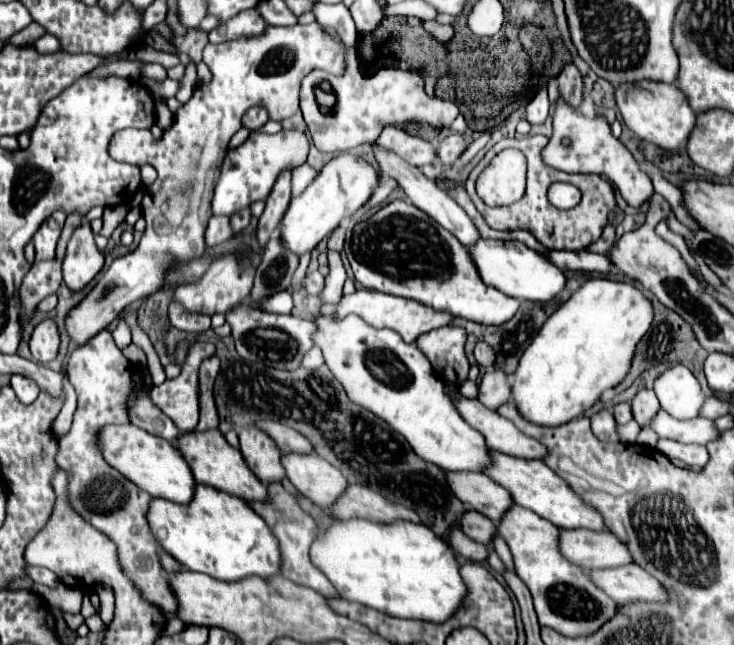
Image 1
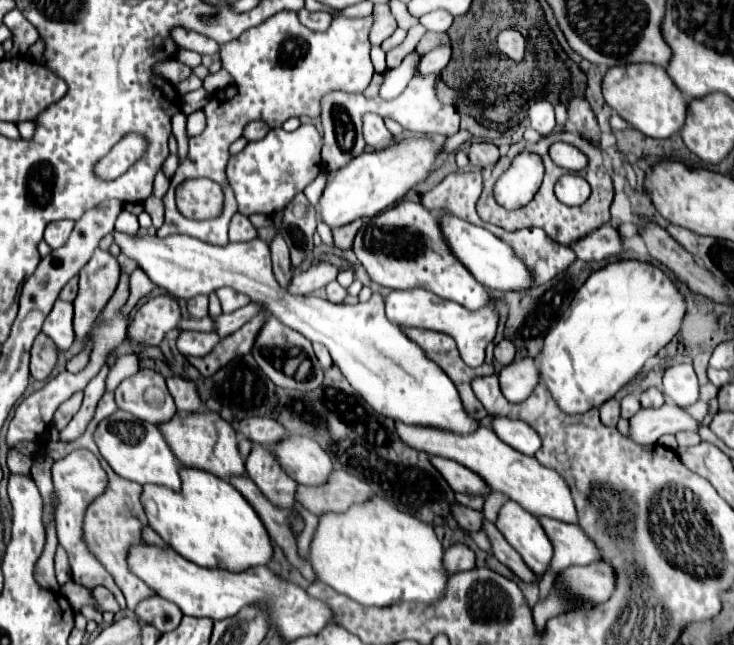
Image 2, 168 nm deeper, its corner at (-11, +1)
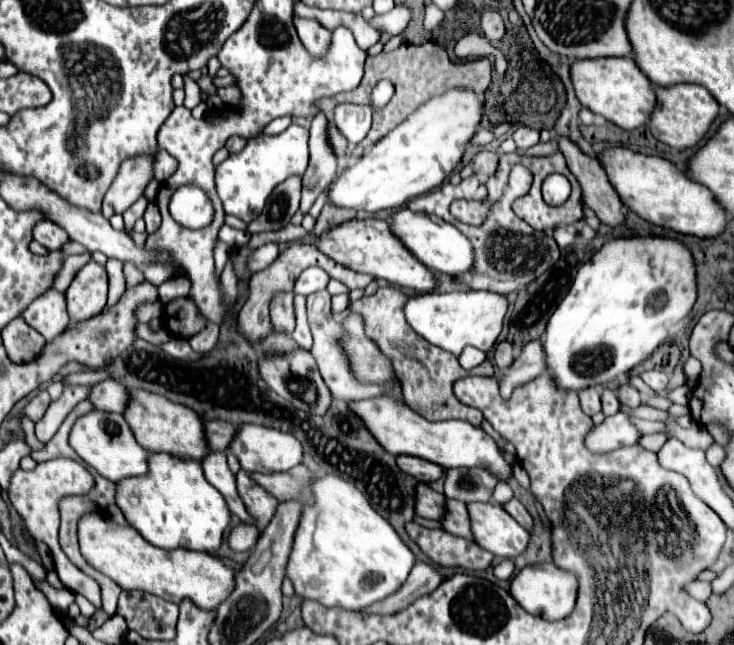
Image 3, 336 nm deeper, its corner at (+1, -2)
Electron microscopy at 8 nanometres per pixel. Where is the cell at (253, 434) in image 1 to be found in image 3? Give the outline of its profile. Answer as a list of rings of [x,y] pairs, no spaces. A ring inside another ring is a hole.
[[[240,469],[238,475],[236,475],[236,483],[238,483],[238,493],[240,493],[240,499],[244,501],[246,509],[252,513],[252,517],[256,519],[256,527],[258,531],[262,531],[270,519],[274,517],[276,513],[276,507],[278,507],[278,501],[268,493],[264,491],[252,477],[248,471]]]

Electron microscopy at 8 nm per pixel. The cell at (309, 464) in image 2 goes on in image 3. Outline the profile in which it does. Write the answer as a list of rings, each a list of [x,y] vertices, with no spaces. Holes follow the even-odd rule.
[[[256,424],[240,425],[236,439],[230,445],[230,451],[238,457],[240,465],[248,473],[282,473],[302,463],[302,443],[294,437],[280,433],[278,429]]]

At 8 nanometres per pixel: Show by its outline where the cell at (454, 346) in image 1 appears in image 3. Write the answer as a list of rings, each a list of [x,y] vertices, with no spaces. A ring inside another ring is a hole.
[[[380,287],[374,295],[362,297],[360,301],[350,303],[348,307],[364,317],[368,337],[392,359],[392,365],[394,365],[396,373],[400,375],[404,397],[408,399],[408,403],[414,407],[416,413],[420,413],[428,421],[464,419],[472,425],[480,425],[482,413],[474,407],[460,403],[452,393],[452,385],[456,379],[462,379],[468,375],[494,375],[492,363],[484,361],[482,365],[466,371],[460,367],[460,363],[454,355],[428,343],[424,337],[416,335],[412,331],[412,327],[406,323],[404,313],[402,313],[406,299],[408,297],[404,293],[400,293],[400,289],[396,289],[396,287]]]

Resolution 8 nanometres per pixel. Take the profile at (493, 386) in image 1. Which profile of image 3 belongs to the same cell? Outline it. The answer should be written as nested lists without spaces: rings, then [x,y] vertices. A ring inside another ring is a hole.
[[[530,341],[522,353],[514,359],[514,363],[500,375],[500,395],[502,399],[510,399],[512,391],[538,375],[546,371],[544,363],[544,351],[542,351],[542,341]]]

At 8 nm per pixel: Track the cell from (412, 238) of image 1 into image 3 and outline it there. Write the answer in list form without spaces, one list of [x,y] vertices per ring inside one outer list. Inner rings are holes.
[[[368,217],[368,219],[352,219],[348,223],[342,223],[322,235],[322,239],[316,239],[314,245],[328,257],[332,257],[336,263],[354,269],[358,273],[372,275],[374,279],[382,281],[386,279],[390,285],[400,285],[408,289],[416,289],[418,293],[432,293],[438,287],[438,281],[434,273],[420,263],[414,253],[404,247],[404,243],[392,233],[390,221]]]

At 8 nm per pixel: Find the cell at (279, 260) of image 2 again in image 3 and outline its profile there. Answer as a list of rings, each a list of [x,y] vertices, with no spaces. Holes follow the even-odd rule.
[[[280,293],[272,297],[270,303],[270,317],[274,331],[284,331],[292,333],[294,331],[294,293]]]

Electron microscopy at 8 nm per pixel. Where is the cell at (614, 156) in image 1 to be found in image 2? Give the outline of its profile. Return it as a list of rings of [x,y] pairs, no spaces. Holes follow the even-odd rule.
[[[556,142],[550,148],[550,156],[558,166],[568,168],[568,170],[578,170],[578,168],[586,166],[586,156],[578,148],[564,144],[564,142]]]

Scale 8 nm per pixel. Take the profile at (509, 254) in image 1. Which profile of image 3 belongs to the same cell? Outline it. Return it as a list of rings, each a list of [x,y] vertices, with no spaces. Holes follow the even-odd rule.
[[[402,209],[402,211],[394,213],[390,221],[392,221],[392,231],[396,233],[396,237],[400,237],[400,241],[424,265],[428,265],[428,269],[440,271],[440,273],[446,273],[446,275],[452,275],[452,277],[464,275],[464,273],[468,273],[472,269],[472,261],[474,261],[472,243],[452,223],[446,223],[444,219],[440,219],[436,215],[416,213],[416,211],[410,211],[410,209]]]

